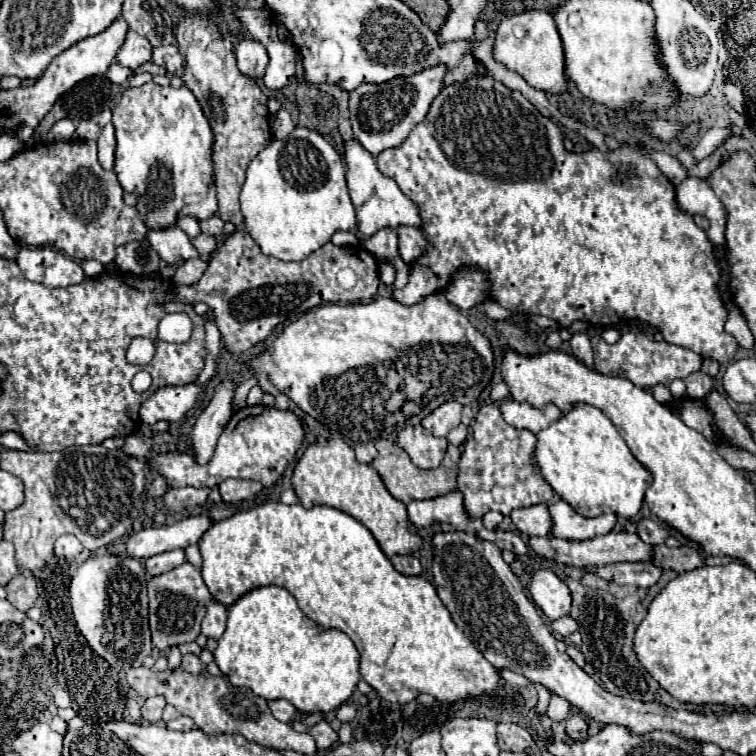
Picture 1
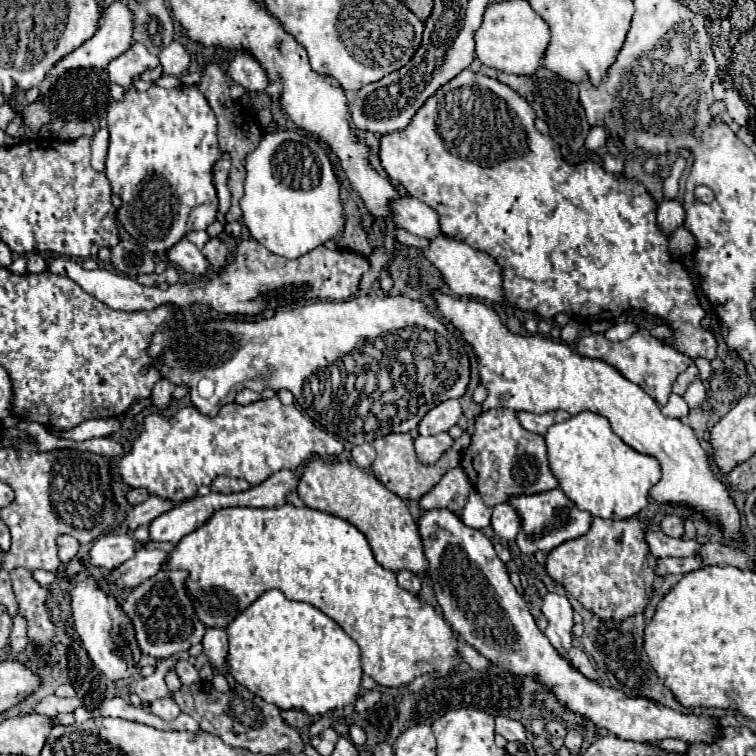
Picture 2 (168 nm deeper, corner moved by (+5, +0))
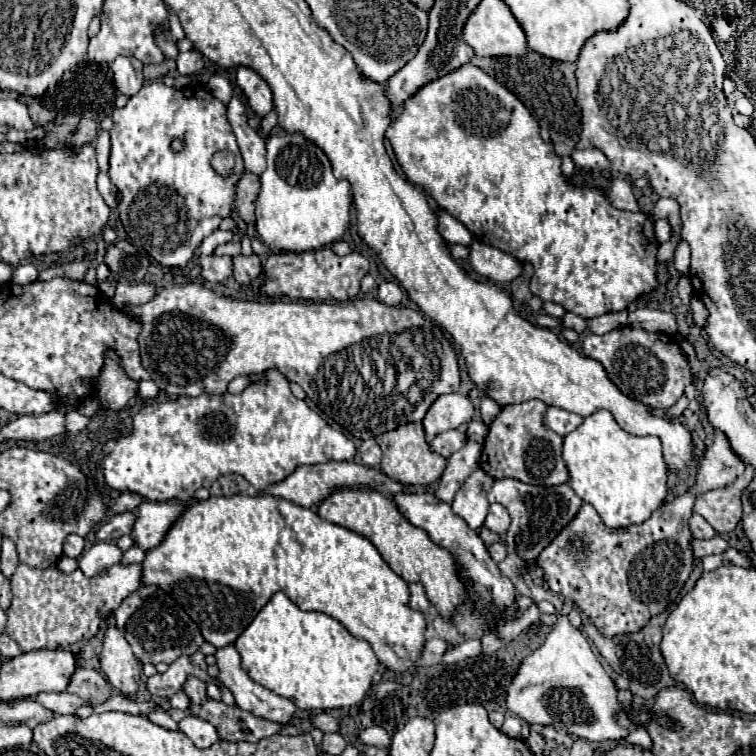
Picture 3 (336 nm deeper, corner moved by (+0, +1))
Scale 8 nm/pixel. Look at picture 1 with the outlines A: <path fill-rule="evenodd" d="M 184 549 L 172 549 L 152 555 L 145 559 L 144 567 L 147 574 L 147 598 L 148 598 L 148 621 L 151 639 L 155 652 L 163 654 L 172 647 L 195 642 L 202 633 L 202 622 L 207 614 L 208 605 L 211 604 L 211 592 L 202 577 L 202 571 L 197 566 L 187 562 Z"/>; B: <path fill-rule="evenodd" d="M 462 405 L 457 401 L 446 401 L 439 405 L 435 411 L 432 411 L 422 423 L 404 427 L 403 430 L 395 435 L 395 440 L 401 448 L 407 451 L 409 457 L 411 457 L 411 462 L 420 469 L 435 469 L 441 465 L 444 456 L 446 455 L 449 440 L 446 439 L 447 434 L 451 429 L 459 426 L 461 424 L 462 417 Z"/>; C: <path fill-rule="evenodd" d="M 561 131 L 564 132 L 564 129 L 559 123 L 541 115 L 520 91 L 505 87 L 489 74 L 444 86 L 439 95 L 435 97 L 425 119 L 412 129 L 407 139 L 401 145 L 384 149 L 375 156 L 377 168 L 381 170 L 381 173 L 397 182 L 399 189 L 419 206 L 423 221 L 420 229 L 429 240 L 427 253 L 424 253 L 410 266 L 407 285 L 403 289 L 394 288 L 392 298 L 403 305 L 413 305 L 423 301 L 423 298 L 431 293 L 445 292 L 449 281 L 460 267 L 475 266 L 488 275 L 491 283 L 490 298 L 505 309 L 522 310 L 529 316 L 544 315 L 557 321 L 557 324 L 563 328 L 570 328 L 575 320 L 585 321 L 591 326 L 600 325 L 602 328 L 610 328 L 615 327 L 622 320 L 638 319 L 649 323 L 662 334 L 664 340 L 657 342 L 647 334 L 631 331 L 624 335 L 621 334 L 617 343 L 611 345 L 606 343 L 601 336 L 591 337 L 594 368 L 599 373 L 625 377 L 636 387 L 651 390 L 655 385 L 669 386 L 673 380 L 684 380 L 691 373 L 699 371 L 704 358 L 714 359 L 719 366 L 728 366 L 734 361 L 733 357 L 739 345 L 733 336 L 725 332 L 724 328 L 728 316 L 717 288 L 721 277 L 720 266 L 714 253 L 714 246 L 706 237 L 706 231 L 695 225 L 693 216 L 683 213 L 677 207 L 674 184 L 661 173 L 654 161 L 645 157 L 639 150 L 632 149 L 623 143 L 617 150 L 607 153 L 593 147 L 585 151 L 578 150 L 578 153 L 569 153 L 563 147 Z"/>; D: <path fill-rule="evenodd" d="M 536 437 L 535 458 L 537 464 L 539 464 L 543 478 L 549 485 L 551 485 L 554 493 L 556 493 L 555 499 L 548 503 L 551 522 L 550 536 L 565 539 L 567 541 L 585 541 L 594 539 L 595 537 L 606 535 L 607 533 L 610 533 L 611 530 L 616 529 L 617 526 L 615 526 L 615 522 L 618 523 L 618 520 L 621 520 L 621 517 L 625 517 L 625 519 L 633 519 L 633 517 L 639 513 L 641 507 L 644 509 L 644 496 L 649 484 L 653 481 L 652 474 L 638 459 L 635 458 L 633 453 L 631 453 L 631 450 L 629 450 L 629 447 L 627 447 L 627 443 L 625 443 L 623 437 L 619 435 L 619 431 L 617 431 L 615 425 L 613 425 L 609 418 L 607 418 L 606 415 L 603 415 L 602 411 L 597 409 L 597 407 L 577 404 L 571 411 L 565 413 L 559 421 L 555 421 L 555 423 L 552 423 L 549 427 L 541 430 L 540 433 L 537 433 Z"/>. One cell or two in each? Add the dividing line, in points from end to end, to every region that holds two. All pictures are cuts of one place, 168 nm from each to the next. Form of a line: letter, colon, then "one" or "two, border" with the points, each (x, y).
A: two, border (186, 562), (182, 562), (162, 574), (149, 577)
B: two, border (420, 423), (428, 432), (437, 436), (445, 436)
C: two, border (663, 340), (671, 344), (690, 348), (704, 357)
D: two, border (556, 497), (568, 502), (584, 516), (591, 517), (612, 512), (617, 520)

